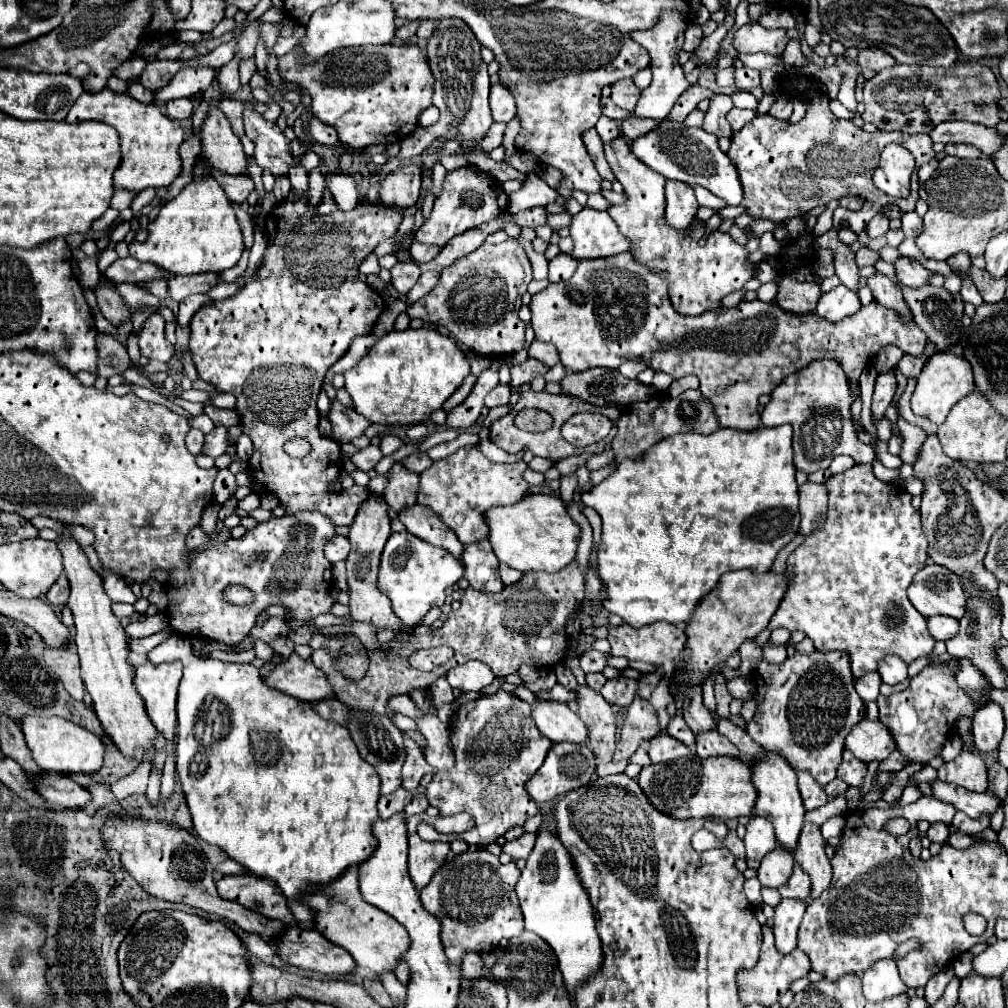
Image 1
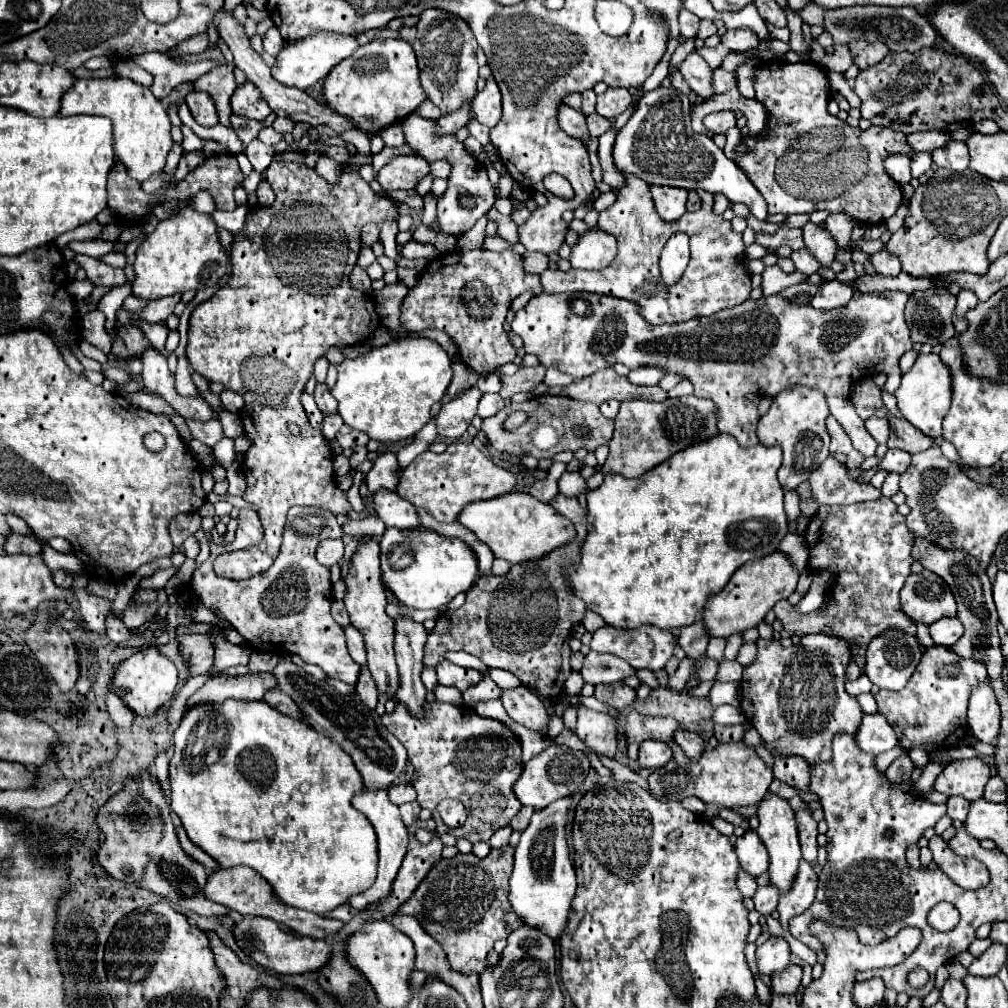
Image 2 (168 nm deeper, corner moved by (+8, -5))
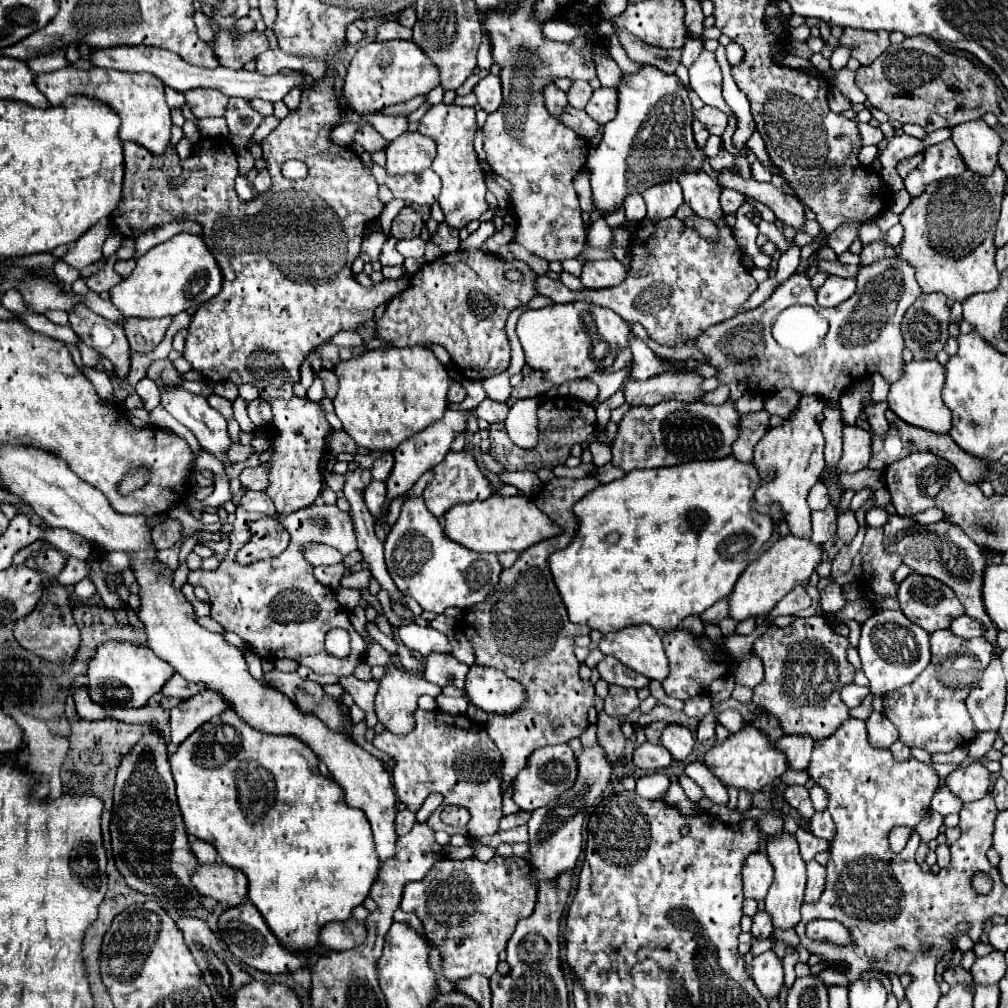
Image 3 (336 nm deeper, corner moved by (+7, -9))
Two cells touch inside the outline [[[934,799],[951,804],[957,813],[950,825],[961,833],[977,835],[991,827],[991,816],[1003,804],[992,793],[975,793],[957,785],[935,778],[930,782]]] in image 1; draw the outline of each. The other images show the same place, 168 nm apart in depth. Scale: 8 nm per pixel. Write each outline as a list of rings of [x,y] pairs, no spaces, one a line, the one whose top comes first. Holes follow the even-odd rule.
[[[935,778],[930,782],[934,799],[951,804],[957,811],[966,813],[969,817],[977,818],[982,815],[993,816],[997,808],[1003,804],[1000,798],[992,793],[975,793],[957,785],[940,781]]]
[[[957,811],[950,825],[953,825],[961,833],[973,836],[991,827],[991,816],[982,815],[973,818],[966,815],[966,813],[962,813],[962,811]]]

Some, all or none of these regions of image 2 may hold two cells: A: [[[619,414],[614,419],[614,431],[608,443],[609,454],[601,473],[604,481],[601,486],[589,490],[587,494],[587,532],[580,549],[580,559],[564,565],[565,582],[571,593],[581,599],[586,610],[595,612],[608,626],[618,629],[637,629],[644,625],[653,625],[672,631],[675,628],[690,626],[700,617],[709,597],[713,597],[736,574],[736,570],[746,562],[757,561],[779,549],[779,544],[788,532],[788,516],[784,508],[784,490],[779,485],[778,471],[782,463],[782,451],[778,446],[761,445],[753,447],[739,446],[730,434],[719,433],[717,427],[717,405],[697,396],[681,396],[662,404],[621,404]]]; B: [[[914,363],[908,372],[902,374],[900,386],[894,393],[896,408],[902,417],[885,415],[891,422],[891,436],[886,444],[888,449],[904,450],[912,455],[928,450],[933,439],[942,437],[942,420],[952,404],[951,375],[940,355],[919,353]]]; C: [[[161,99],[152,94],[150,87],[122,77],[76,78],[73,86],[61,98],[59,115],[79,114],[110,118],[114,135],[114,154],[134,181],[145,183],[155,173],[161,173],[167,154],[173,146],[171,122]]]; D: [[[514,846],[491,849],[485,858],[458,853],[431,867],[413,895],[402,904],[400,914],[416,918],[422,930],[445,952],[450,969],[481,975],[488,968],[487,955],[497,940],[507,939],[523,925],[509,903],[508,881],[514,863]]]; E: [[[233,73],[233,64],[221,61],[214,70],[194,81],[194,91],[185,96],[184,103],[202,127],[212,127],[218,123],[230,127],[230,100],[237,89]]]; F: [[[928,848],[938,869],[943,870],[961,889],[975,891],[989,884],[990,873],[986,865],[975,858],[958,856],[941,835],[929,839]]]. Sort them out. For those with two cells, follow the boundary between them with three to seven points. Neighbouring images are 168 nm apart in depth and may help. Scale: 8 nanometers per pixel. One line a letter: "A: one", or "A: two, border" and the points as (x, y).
A: two, border (720, 433), (673, 453), (650, 470), (636, 477), (629, 478), (616, 472), (605, 475)
B: two, border (901, 417), (917, 427), (932, 439)
C: one
D: one
E: two, border (194, 90), (205, 91), (212, 98), (219, 122)
F: one

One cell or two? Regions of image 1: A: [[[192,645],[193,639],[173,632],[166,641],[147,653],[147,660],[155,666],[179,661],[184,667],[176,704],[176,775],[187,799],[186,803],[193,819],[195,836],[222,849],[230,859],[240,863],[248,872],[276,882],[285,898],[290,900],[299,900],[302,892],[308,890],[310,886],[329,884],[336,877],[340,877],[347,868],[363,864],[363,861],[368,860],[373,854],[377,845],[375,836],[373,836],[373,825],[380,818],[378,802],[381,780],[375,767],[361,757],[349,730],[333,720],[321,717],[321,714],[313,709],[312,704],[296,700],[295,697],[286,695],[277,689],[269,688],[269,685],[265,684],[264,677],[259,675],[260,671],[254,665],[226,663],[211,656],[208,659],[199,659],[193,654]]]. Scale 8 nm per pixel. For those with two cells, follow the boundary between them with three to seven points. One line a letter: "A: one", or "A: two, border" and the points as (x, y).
A: one

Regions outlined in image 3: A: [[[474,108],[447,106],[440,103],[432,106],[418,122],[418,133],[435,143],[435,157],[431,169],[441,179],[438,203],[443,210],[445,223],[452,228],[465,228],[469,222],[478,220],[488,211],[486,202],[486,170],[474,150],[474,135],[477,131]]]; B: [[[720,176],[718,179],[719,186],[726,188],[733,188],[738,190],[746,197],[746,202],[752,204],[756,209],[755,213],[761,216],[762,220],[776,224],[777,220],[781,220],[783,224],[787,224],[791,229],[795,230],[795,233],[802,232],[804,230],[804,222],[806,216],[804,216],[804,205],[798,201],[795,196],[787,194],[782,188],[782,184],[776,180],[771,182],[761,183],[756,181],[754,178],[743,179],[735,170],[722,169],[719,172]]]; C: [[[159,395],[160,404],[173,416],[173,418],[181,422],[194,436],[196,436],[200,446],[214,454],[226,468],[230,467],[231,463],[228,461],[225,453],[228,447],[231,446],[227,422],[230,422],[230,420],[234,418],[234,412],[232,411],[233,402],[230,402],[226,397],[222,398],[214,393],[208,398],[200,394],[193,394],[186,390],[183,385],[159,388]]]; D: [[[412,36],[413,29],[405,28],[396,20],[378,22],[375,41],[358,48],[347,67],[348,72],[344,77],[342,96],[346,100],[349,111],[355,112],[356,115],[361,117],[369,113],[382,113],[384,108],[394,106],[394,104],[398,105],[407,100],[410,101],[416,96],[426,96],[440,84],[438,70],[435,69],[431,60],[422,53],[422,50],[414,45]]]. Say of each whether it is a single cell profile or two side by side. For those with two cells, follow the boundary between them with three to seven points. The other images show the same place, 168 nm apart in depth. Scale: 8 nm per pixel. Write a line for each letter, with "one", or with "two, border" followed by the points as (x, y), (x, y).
A: one
B: two, border (745, 195), (748, 194), (763, 203), (778, 218)
C: two, border (207, 398), (207, 401), (227, 421)
D: two, border (411, 39), (393, 38), (375, 41)

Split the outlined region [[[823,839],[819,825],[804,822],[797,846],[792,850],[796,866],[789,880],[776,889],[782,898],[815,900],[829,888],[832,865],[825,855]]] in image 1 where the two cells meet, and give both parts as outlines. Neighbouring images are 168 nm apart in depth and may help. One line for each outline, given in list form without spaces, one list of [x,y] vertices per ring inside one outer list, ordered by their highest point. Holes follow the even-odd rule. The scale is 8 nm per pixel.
[[[804,822],[797,846],[792,850],[796,866],[800,866],[809,875],[809,901],[818,899],[829,888],[832,880],[832,865],[825,855],[826,841],[823,839],[819,825]]]
[[[794,866],[793,872],[789,880],[776,890],[781,894],[782,898],[794,898],[794,900],[808,900],[811,889],[811,881],[809,875],[805,873],[800,866]]]

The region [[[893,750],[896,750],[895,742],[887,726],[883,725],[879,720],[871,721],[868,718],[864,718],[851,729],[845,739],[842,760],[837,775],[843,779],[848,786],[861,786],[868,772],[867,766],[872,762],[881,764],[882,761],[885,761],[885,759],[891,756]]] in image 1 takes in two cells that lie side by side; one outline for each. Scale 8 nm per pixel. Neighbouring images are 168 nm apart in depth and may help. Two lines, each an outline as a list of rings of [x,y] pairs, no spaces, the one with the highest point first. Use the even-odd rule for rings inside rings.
[[[868,718],[862,719],[851,729],[849,735],[847,735],[845,739],[844,749],[848,749],[856,759],[859,759],[859,761],[867,765],[872,762],[881,764],[882,761],[885,761],[885,759],[891,756],[893,750],[896,750],[892,733],[889,732],[887,726],[883,725],[879,720],[871,721]]]
[[[844,749],[842,753],[841,764],[839,765],[837,775],[843,779],[849,786],[861,786],[868,770],[868,765],[859,759],[856,759],[848,749]]]

